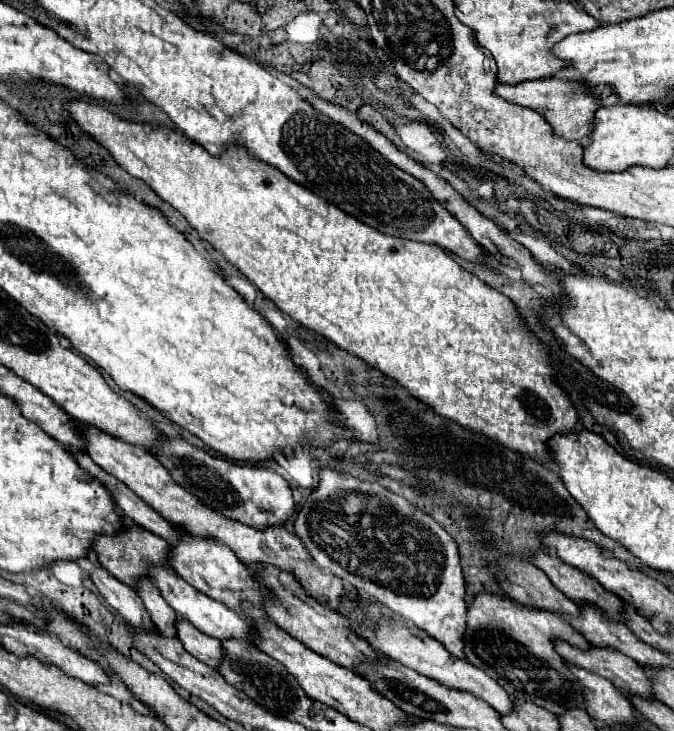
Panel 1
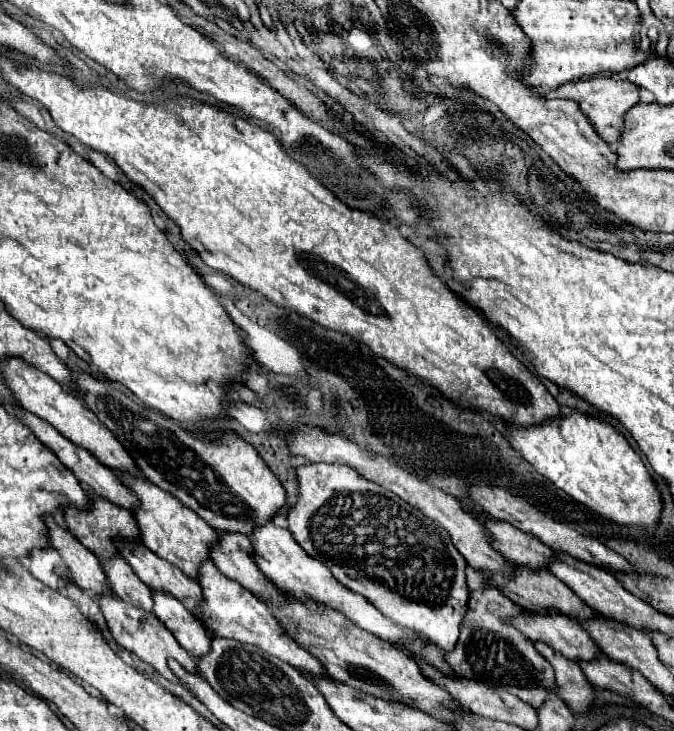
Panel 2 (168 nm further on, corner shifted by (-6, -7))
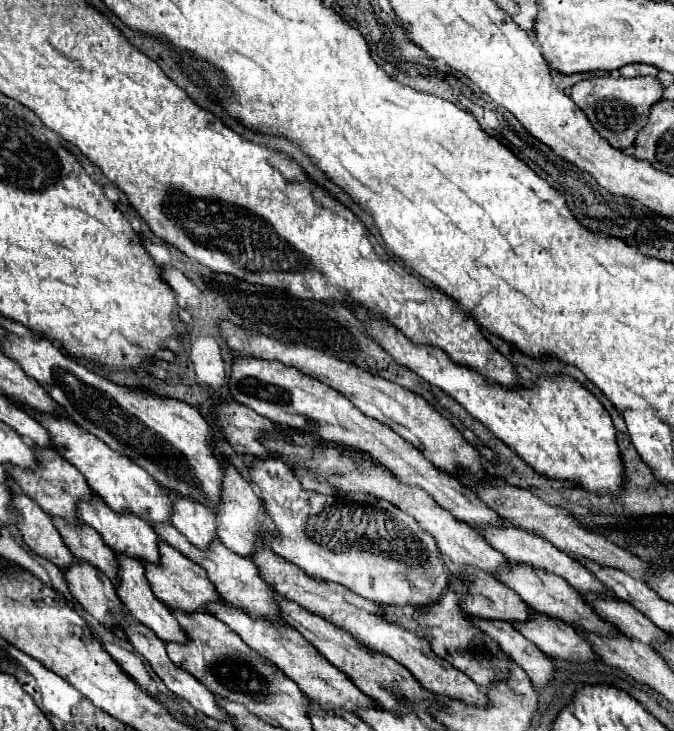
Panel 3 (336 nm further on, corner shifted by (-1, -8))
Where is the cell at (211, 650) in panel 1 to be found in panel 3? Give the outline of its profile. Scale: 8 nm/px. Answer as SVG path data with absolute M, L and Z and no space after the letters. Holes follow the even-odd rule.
M116 553L116 563L120 565L120 577L118 577L118 587L116 587L116 595L118 599L124 603L124 607L138 619L142 621L146 627L150 627L164 643L168 641L176 641L176 643L188 643L186 633L182 631L182 627L178 625L178 621L170 615L168 607L158 601L150 589L150 583L144 577L144 567L140 561L132 561L132 557L120 557L120 553Z

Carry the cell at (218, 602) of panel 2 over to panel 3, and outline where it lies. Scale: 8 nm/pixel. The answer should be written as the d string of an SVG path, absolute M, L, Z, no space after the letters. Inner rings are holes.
M160 541L158 545L160 545L160 565L144 565L144 573L148 573L152 591L160 601L164 601L172 609L184 611L204 611L204 605L208 601L222 601L200 565L192 563L178 549L172 549L164 541Z

